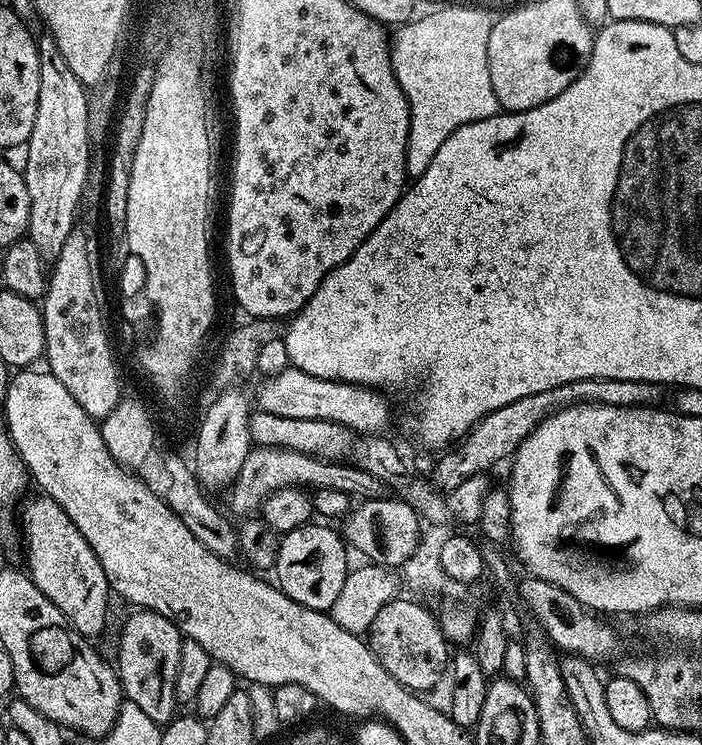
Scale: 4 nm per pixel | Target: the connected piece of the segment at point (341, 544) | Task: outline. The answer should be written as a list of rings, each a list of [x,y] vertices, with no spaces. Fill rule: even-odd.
[[[309,522],[285,533],[281,537],[278,558],[272,569],[277,576],[277,585],[288,597],[299,605],[319,612],[331,611],[350,571],[347,543],[337,529],[334,531],[331,528],[331,525],[322,522]]]

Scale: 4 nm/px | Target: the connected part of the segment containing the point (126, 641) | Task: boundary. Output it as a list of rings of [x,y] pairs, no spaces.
[[[148,608],[132,610],[120,628],[120,645],[116,648],[114,667],[120,677],[124,698],[139,706],[158,725],[165,725],[178,712],[176,679],[182,658],[182,642],[185,637],[180,628],[157,612]]]

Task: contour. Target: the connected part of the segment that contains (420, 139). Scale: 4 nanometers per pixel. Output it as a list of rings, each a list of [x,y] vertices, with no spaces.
[[[456,4],[453,8],[440,8],[437,12],[428,12],[425,16],[417,15],[407,24],[399,25],[390,40],[392,65],[398,78],[398,86],[408,99],[410,106],[410,134],[406,142],[406,170],[408,176],[415,178],[424,173],[434,162],[438,148],[458,130],[470,122],[489,120],[501,111],[498,98],[494,94],[494,85],[490,82],[490,62],[486,60],[486,48],[490,46],[490,30],[494,23],[491,11],[483,7],[467,8]]]

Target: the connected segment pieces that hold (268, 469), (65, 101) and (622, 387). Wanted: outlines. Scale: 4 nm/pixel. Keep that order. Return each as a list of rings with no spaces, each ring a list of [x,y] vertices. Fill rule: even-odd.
[[[256,446],[249,452],[246,462],[242,462],[242,470],[238,470],[236,480],[227,489],[226,495],[228,495],[228,504],[237,512],[237,517],[248,518],[263,509],[264,499],[274,494],[274,490],[301,486],[308,490],[318,488],[342,490],[348,497],[360,502],[379,500],[386,492],[381,480],[374,478],[374,474],[356,467],[355,463],[319,460],[310,454],[302,454],[298,450]]]
[[[47,32],[37,37],[39,58],[39,90],[38,109],[34,118],[34,127],[30,138],[24,146],[26,162],[22,164],[24,181],[30,195],[30,226],[28,227],[29,240],[34,242],[41,259],[46,262],[54,262],[61,253],[62,246],[66,244],[66,238],[74,231],[76,224],[76,210],[80,208],[82,194],[87,174],[92,168],[90,163],[90,151],[92,145],[88,141],[88,112],[87,89],[77,78],[53,36]]]
[[[582,378],[566,382],[562,386],[554,386],[554,390],[542,390],[542,394],[530,394],[526,398],[518,398],[518,402],[510,402],[486,414],[473,428],[469,428],[463,439],[455,446],[449,447],[443,453],[445,456],[433,466],[430,479],[446,494],[454,490],[454,486],[466,482],[466,478],[491,473],[490,470],[495,464],[502,463],[504,459],[505,463],[515,453],[518,445],[559,408],[569,408],[575,404],[605,404],[623,408],[656,406],[661,403],[660,399],[663,398],[664,392],[666,396],[665,385],[654,382],[626,378]]]

